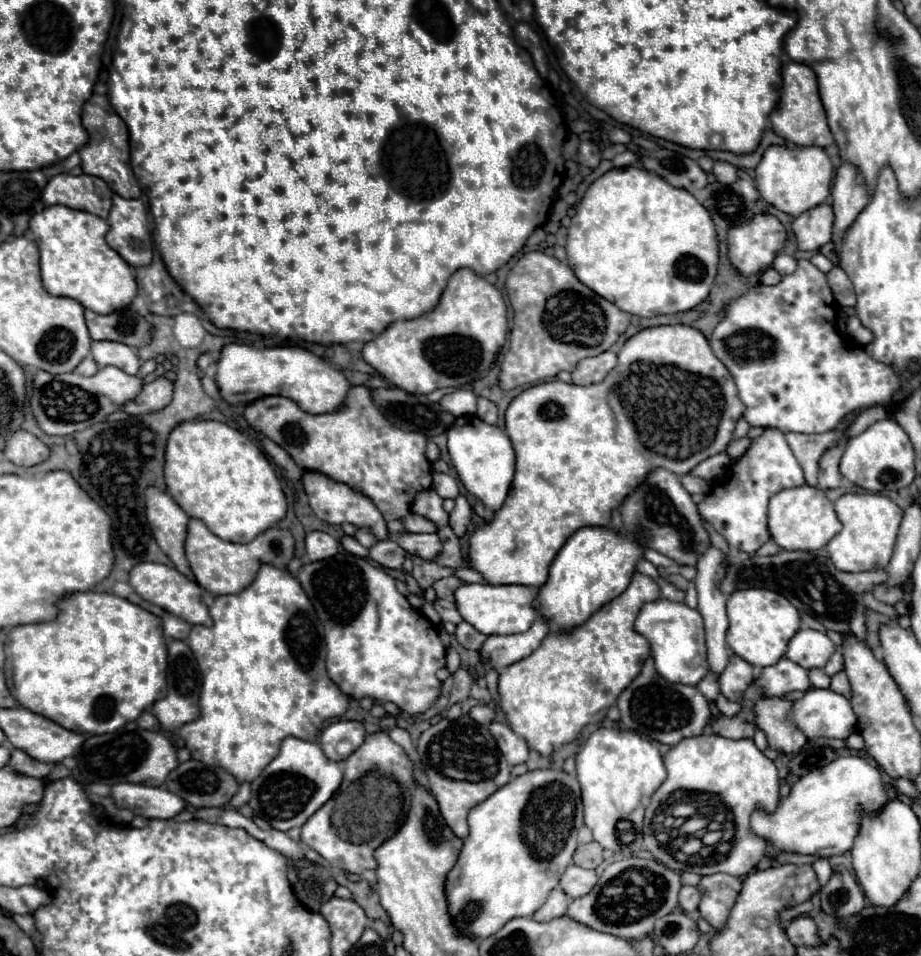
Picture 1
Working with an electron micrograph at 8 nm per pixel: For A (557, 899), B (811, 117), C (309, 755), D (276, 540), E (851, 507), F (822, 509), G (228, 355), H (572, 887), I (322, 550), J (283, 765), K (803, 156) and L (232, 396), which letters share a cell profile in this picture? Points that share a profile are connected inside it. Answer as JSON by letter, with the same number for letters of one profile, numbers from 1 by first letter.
{"A":1,"B":2,"C":3,"D":4,"E":5,"F":6,"G":7,"H":8,"I":9,"J":3,"K":10,"L":7}

